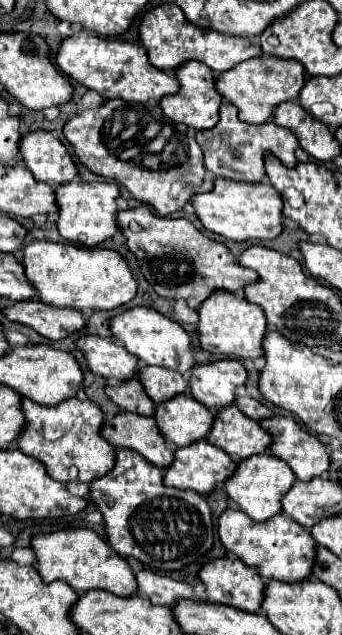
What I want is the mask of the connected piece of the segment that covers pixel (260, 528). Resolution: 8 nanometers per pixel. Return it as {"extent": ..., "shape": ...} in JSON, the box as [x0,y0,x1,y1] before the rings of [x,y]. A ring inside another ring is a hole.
{"extent":[219,509,317,583],"shape":[[[227,509],[219,517],[219,539],[223,547],[229,553],[237,555],[245,565],[257,567],[261,577],[277,579],[283,583],[305,581],[311,575],[315,555],[317,555],[317,541],[311,537],[311,533],[305,527],[301,527],[297,521],[287,517],[285,513],[259,523],[253,521],[243,511]]]}

